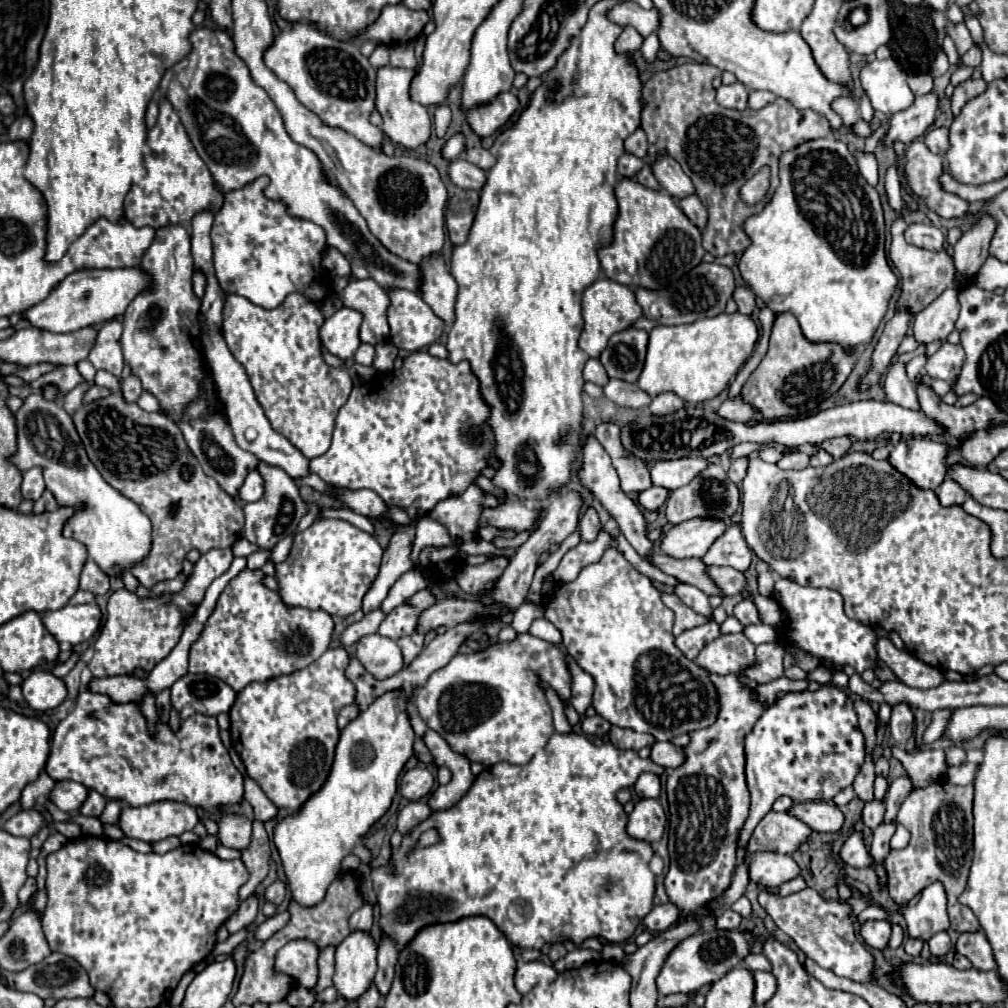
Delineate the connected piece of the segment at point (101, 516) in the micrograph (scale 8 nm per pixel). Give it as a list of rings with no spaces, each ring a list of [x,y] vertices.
[[[30,394],[14,412],[14,418],[18,448],[10,456],[10,462],[20,472],[40,466],[46,490],[54,494],[58,506],[68,506],[74,510],[74,514],[66,520],[62,534],[82,542],[88,550],[88,556],[98,566],[102,566],[106,574],[118,576],[124,570],[130,570],[134,562],[140,562],[146,556],[146,550],[150,550],[150,518],[146,518],[146,514],[142,514],[134,502],[114,490],[88,460],[72,416],[62,408],[62,404],[46,402],[46,398],[40,394]]]

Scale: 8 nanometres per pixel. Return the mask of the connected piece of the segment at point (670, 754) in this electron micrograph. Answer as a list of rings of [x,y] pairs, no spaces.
[[[656,742],[652,746],[652,754],[650,758],[658,764],[658,766],[664,766],[668,770],[672,770],[674,766],[680,766],[682,764],[682,748],[670,744],[670,742]]]

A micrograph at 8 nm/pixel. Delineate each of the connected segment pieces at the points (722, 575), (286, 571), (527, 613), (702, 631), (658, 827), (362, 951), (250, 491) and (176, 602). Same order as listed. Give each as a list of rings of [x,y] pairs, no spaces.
[[[706,566],[706,574],[726,596],[740,594],[746,586],[744,574],[728,566]]]
[[[316,518],[314,524],[294,534],[284,562],[274,564],[278,594],[286,606],[324,610],[330,616],[350,616],[362,608],[366,586],[378,576],[384,550],[370,534],[338,518]]]
[[[526,600],[526,602],[516,610],[514,620],[512,620],[510,626],[512,626],[518,634],[524,634],[524,632],[528,632],[532,620],[542,618],[542,616],[544,616],[544,610],[542,610],[540,606],[536,606],[536,604],[532,604],[530,600]]]
[[[710,620],[702,626],[696,626],[696,628],[690,628],[686,632],[682,632],[680,636],[674,638],[674,644],[676,648],[688,658],[688,660],[694,660],[698,656],[698,650],[702,650],[702,646],[714,638],[720,636],[720,626]]]
[[[642,798],[636,802],[632,814],[628,816],[626,832],[644,842],[656,842],[662,838],[666,826],[666,814],[658,800],[654,798]]]
[[[352,932],[336,948],[334,988],[346,1002],[358,1002],[376,974],[376,944],[370,934]]]
[[[252,470],[246,478],[246,482],[242,484],[242,490],[240,490],[240,500],[244,502],[256,502],[260,500],[264,494],[264,480],[260,476],[258,470]]]
[[[210,550],[202,554],[200,560],[194,562],[194,568],[188,574],[188,578],[184,580],[184,588],[176,594],[138,598],[134,592],[128,592],[126,588],[116,590],[108,600],[106,624],[102,626],[100,636],[94,642],[92,664],[88,662],[90,672],[98,678],[132,674],[136,668],[150,672],[178,644],[184,630],[184,620],[194,616],[198,604],[204,598],[206,588],[214,578],[218,578],[230,568],[230,562],[232,562],[230,550]]]

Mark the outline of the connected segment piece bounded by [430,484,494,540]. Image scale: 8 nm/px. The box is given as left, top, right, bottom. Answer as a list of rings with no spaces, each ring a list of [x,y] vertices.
[[[470,484],[468,490],[458,498],[438,502],[438,506],[432,508],[430,516],[450,530],[452,540],[456,536],[460,536],[462,540],[472,540],[476,538],[478,506],[482,506],[482,502],[494,502],[494,498],[486,498],[486,494],[482,494],[478,486]]]

